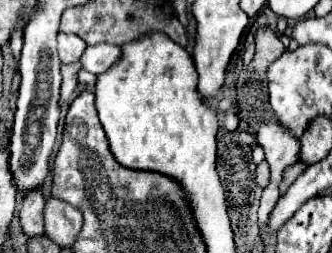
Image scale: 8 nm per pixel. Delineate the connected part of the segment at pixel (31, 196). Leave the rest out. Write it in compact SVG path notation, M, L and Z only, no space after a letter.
M38 187L36 191L28 191L22 199L22 207L18 213L20 227L26 235L42 235L44 233L44 221L42 221L42 209L44 209L44 195Z

